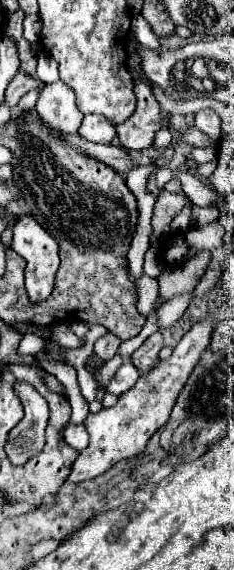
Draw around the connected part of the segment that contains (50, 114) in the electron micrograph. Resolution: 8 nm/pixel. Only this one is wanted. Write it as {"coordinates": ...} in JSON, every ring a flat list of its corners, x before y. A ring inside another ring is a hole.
{"coordinates":[[62,81,46,83,40,89,36,115,44,125,62,133,78,133,82,121,82,113,76,107,74,93]]}

